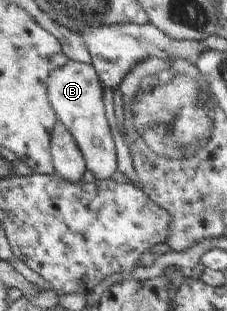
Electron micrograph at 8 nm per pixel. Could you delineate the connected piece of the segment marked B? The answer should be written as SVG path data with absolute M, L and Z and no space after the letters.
M70 61L65 67L51 74L48 98L59 121L74 136L75 143L86 159L87 169L96 179L111 179L120 170L113 126L106 116L104 84L93 64Z

